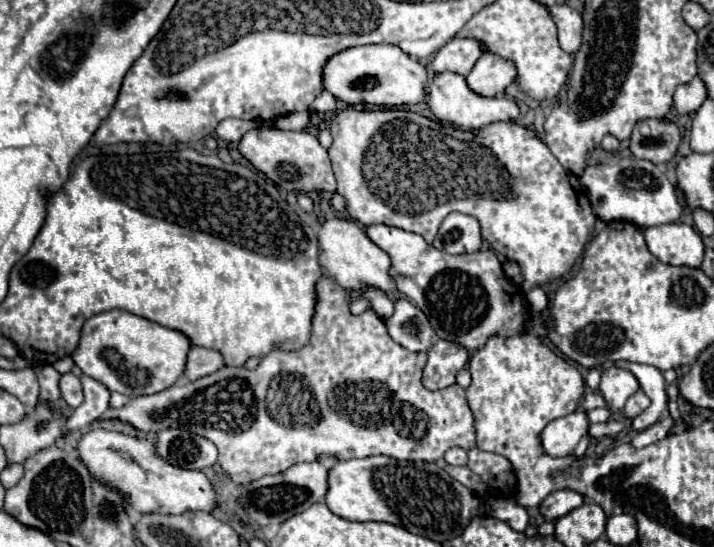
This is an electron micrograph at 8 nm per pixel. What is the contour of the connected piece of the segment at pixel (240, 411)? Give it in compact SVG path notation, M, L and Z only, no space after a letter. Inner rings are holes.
M322 276L316 284L316 292L318 304L312 322L312 338L304 348L296 352L272 350L262 358L256 370L220 368L196 382L174 384L160 394L132 398L122 408L108 408L102 418L120 418L146 432L160 432L166 426L176 428L182 424L186 430L200 434L216 444L218 462L236 484L248 484L266 474L280 474L298 462L322 462L326 458L350 460L376 454L392 456L396 460L436 462L444 458L448 448L460 446L464 450L472 450L476 446L474 416L462 386L456 384L438 392L426 390L422 386L426 354L416 354L396 344L388 336L384 320L374 310L368 308L364 314L352 316L348 312L348 292L340 288L332 278ZM332 402L336 402L340 408L334 408ZM408 408L418 408L418 414L408 414Z

